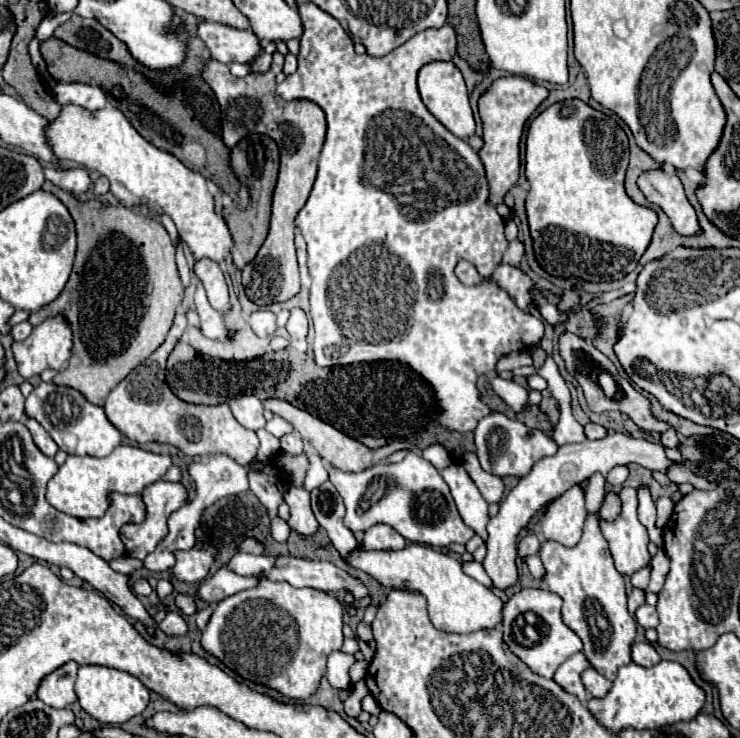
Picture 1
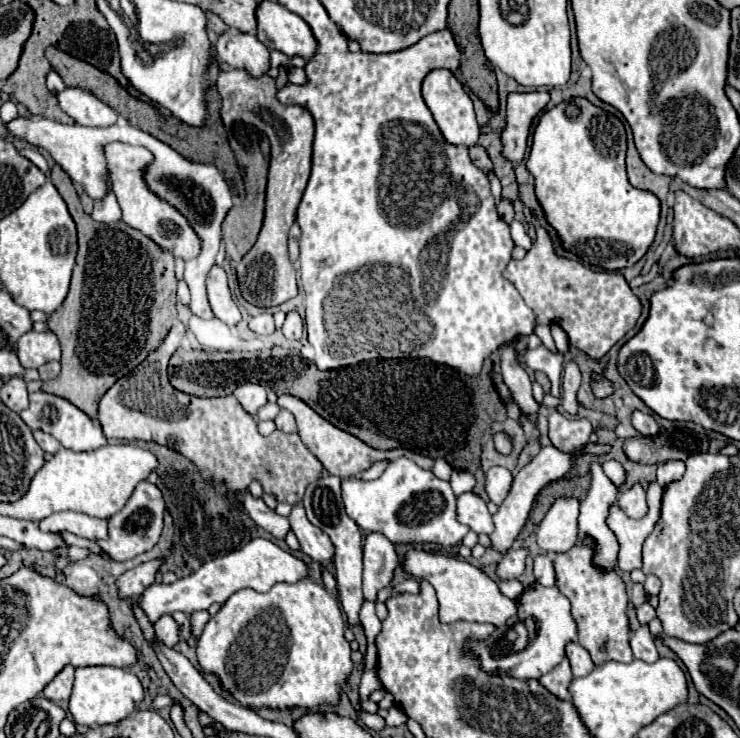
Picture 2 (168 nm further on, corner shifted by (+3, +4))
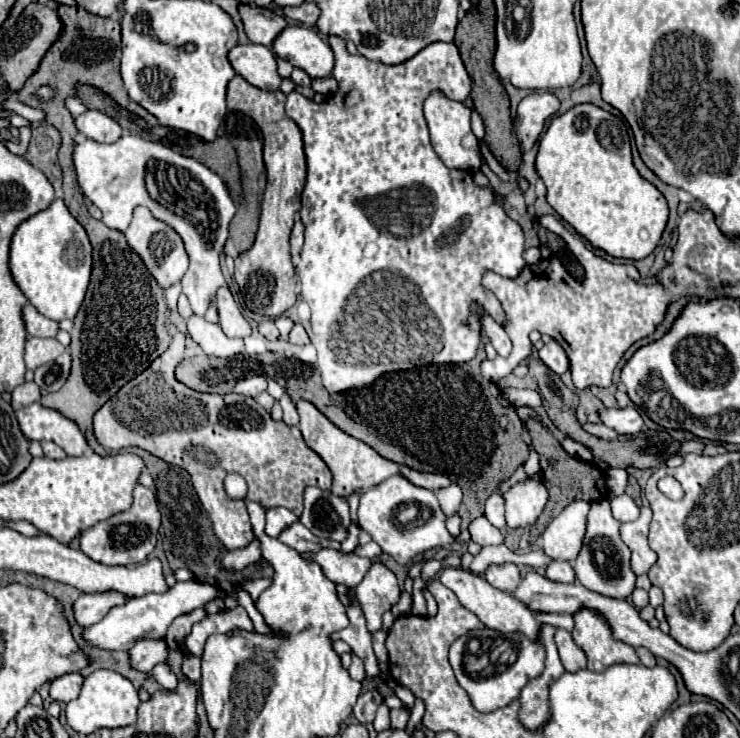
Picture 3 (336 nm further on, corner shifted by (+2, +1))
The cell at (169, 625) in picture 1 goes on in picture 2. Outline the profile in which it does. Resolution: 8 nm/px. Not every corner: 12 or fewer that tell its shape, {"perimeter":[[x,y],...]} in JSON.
{"perimeter":[[172,617],[154,625],[154,639],[174,647],[180,641]]}

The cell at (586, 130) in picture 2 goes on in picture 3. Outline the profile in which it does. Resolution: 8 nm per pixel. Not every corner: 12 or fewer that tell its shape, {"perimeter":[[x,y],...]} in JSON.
{"perimeter":[[553,118],[535,170],[595,250],[643,260],[669,208],[621,118]]}

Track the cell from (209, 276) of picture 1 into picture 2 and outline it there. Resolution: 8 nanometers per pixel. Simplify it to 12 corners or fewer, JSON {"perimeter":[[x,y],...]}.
{"perimeter":[[214,267],[206,279],[210,307],[228,327],[240,323],[226,273]]}

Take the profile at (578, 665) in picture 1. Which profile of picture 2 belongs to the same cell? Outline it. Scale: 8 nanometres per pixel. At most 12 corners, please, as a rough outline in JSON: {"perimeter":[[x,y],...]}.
{"perimeter":[[566,659],[540,685],[562,701],[570,701],[568,693],[572,671]]}

